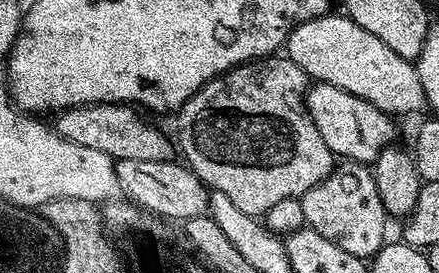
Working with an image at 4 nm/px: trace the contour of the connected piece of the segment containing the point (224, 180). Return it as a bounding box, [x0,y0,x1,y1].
[175,55,335,218]

